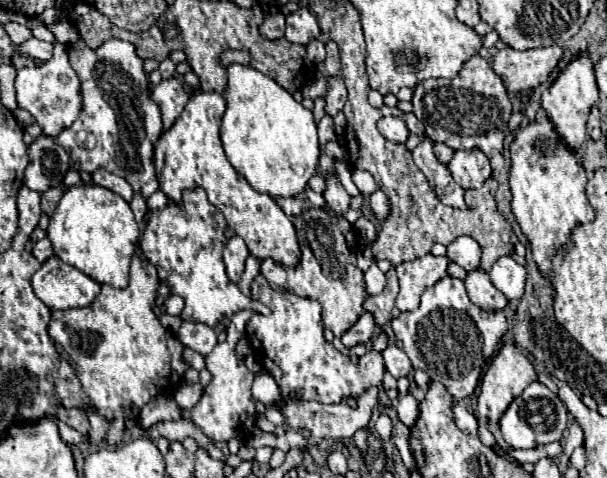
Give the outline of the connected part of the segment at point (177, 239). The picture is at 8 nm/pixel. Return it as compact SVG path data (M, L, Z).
M202 188L184 190L180 204L170 202L162 210L148 212L148 224L142 234L140 248L144 258L156 266L158 278L170 286L170 292L184 298L186 304L180 314L182 320L202 322L210 328L216 328L218 322L240 312L240 308L248 308L266 316L270 312L266 304L244 296L238 284L232 284L226 276L222 262L222 248L226 242L224 230L224 216L208 202Z

